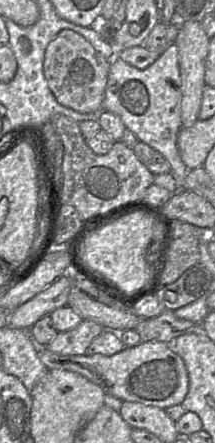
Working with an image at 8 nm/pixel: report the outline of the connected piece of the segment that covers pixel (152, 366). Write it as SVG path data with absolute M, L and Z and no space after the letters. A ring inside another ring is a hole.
M141 341L133 347L125 347L111 356L60 355L36 342L41 362L47 369L77 372L99 385L105 393L122 401L138 402L161 409L179 405L188 392L188 373L182 358L171 345L161 341Z

